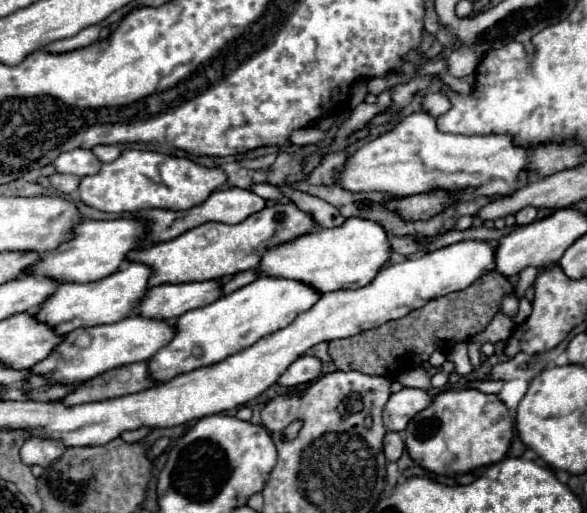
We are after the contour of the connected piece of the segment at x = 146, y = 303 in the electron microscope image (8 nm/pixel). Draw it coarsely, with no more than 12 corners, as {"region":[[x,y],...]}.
{"region":[[218,281],[158,285],[138,315],[174,321],[222,297]]}

